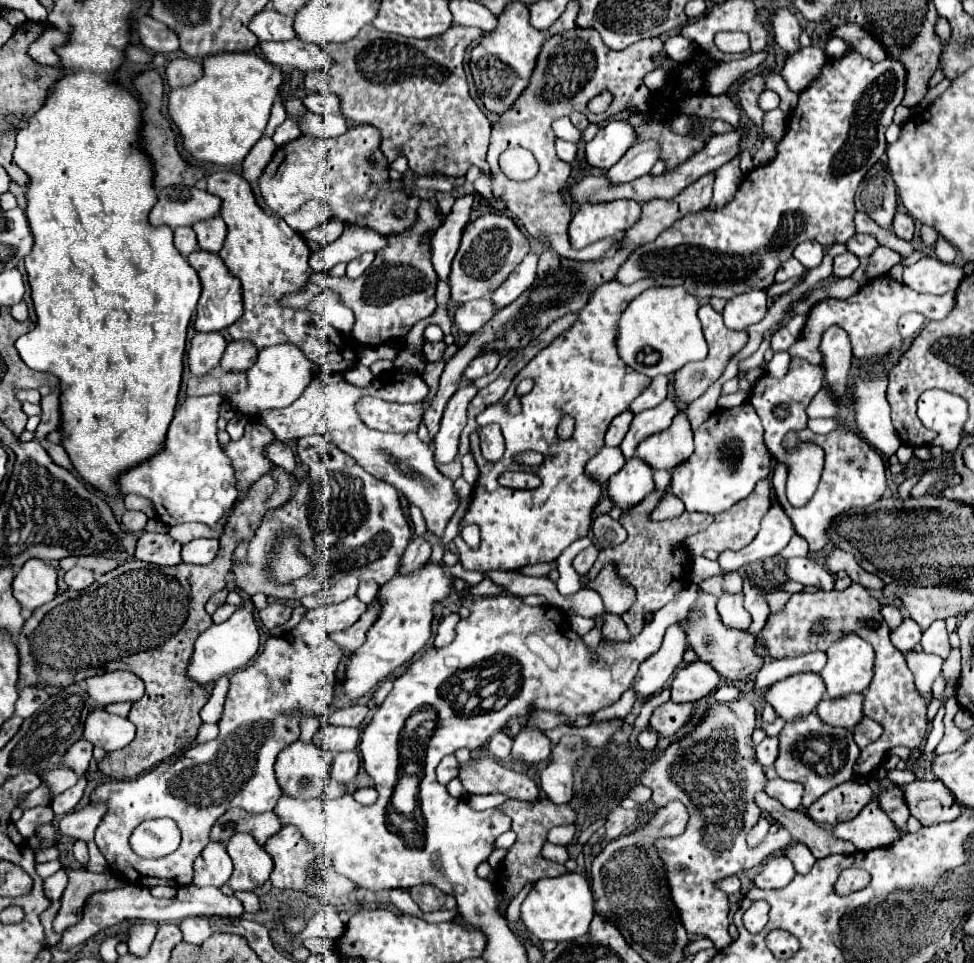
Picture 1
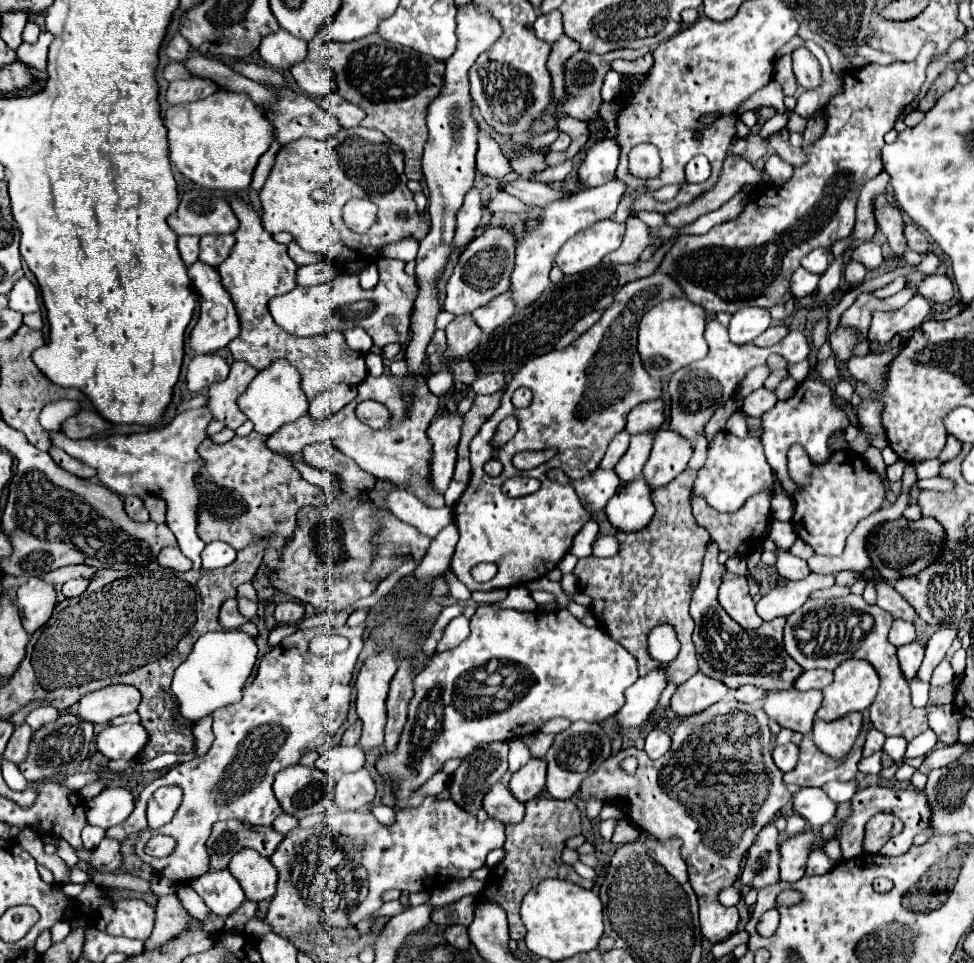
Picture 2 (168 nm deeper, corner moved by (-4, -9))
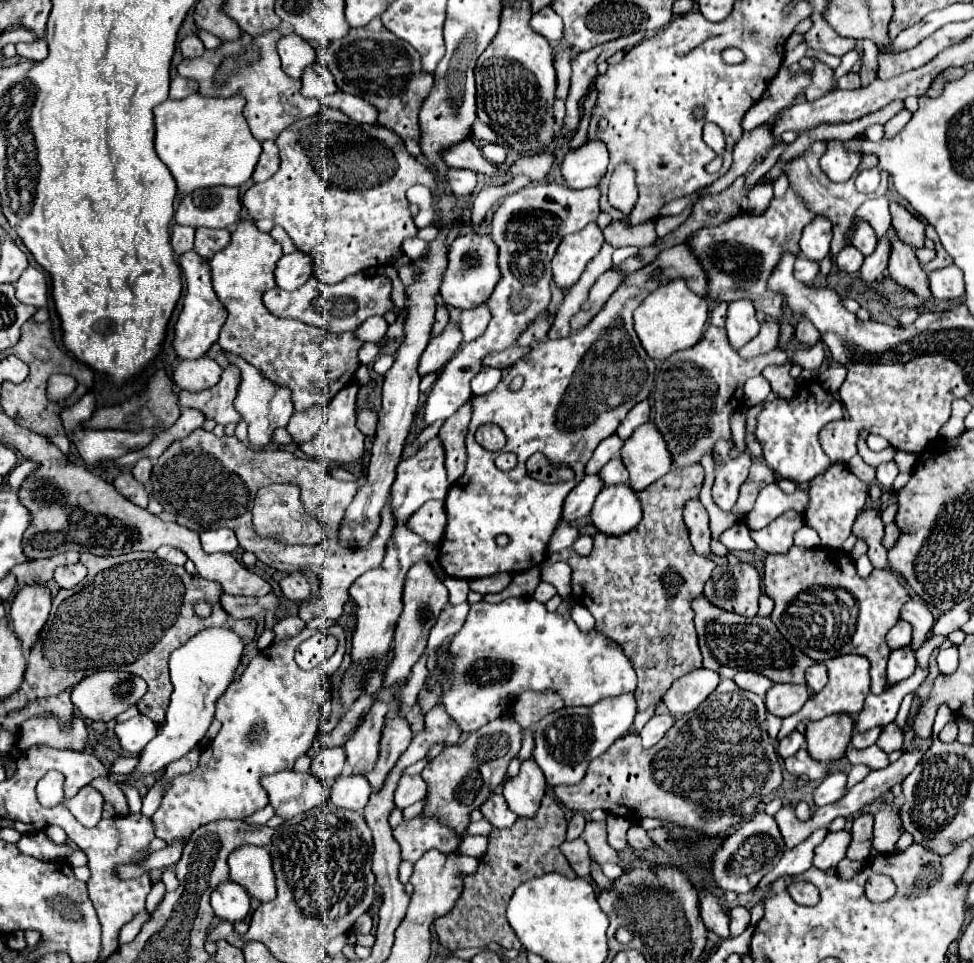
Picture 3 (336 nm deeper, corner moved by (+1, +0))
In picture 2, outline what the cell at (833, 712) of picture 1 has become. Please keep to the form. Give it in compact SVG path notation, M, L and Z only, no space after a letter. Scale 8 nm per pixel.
M846 715L836 723L814 723L812 741L814 745L832 759L842 759L852 749L862 729L862 715Z

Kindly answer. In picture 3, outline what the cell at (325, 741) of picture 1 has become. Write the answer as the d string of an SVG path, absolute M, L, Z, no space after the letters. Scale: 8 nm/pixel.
M343 746L337 748L323 748L311 762L311 772L327 786L331 788L331 784L335 782L335 778L343 772L345 768L345 750Z

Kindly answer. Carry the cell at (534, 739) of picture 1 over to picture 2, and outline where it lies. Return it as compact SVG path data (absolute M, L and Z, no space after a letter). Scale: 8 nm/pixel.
M530 759L520 771L516 771L510 779L510 791L520 801L526 803L536 799L544 789L546 779L546 763L542 759Z

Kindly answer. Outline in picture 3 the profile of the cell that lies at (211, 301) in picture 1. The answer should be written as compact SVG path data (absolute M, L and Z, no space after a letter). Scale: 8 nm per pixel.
M185 252L183 256L179 256L179 266L181 266L185 282L187 282L187 296L183 302L183 312L175 324L173 348L179 358L199 358L211 348L211 344L217 342L219 332L227 318L227 310L223 308L223 304L219 302L219 298L213 290L211 266L207 260L203 260L195 252Z

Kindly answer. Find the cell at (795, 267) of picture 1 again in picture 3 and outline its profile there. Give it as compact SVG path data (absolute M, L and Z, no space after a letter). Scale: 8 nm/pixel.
M799 256L795 260L795 278L799 282L805 282L805 284L811 284L815 280L815 276L819 274L819 264L813 262L813 260L807 260L805 256Z

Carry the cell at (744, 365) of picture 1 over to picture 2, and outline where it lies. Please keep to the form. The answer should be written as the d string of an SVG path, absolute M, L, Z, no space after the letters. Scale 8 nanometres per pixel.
M786 325L768 327L768 331L764 331L764 333L762 333L762 335L754 341L754 345L760 345L760 347L770 347L770 345L776 345L778 341L782 341L786 335L788 335L788 327L786 327Z

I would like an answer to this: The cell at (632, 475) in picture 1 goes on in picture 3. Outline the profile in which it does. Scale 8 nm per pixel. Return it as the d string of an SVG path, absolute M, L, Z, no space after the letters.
M629 484L605 486L591 510L593 524L605 534L625 534L641 522L641 516L641 502Z

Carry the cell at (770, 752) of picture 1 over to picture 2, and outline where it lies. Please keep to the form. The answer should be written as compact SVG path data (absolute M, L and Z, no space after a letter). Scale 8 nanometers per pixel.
M794 743L778 745L778 747L774 747L772 757L774 757L774 763L778 765L780 771L784 771L784 773L792 771L798 763L798 745L794 745Z

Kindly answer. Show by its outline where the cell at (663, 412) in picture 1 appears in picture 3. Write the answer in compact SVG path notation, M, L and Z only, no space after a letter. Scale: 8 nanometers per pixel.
M611 458L611 462L607 462L607 466L603 466L599 476L605 482L605 486L627 482L627 468L623 466L621 458Z

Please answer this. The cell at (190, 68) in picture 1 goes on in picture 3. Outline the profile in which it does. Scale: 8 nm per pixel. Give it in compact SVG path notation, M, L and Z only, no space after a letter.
M175 76L171 80L171 90L169 90L169 98L173 100L181 100L181 98L187 98L191 94L195 94L199 90L199 84L195 80L189 80L189 78L183 78L183 76Z

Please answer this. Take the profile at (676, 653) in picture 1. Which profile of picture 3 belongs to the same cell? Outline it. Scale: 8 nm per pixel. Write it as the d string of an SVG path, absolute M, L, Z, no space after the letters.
M619 694L611 698L603 698L595 706L577 706L577 708L561 708L559 712L547 714L541 722L535 724L535 750L533 758L543 770L547 784L577 784L585 772L589 762L595 756L601 756L617 738L625 736L633 724L637 714L635 694Z

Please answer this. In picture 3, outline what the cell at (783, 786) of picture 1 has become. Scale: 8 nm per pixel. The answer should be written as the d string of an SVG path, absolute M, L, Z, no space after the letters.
M833 772L825 776L823 782L813 790L813 804L819 808L837 802L845 794L845 784L847 784L847 774L843 772Z

